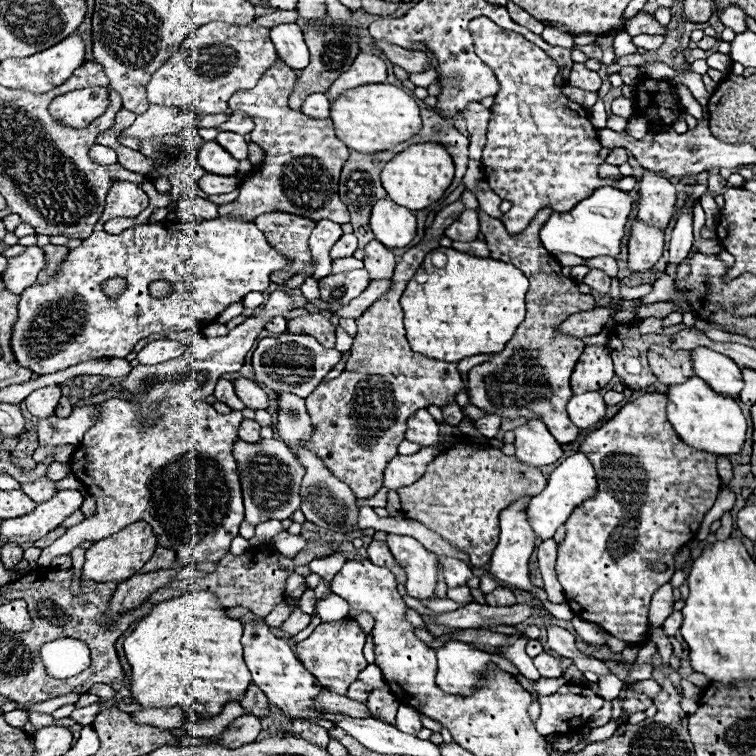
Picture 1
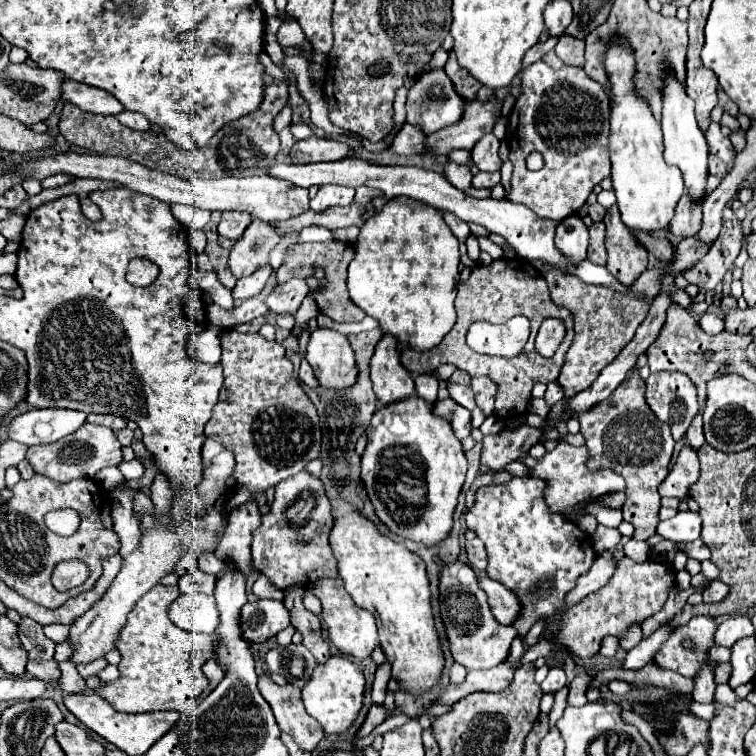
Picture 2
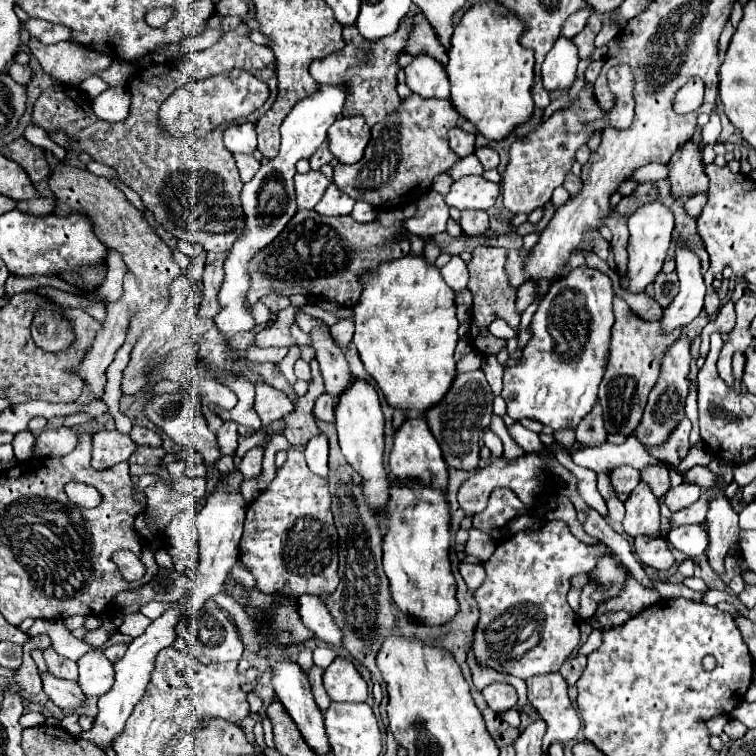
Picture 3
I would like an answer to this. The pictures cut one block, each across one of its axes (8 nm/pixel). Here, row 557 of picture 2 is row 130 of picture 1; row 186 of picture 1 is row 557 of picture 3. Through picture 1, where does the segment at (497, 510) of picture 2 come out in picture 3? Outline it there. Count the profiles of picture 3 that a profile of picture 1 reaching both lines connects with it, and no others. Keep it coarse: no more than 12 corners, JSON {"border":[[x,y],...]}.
{"border":[[560,520],[500,542],[474,592],[476,660],[522,680],[580,644],[570,578],[604,544]]}

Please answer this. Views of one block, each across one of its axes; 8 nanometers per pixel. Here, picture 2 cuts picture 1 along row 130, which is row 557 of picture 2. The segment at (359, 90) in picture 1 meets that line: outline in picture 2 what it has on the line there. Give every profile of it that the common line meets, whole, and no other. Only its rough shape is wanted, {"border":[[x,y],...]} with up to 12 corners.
{"border":[[332,506],[330,544],[376,618],[390,676],[416,696],[446,660],[422,558]]}

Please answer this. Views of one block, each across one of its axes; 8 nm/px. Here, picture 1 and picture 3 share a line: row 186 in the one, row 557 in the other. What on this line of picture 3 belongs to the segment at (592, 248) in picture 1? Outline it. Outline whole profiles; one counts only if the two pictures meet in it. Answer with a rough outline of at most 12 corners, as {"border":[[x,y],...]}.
{"border":[[602,556],[588,580],[598,582],[596,604],[622,592],[630,570],[618,558]]}

